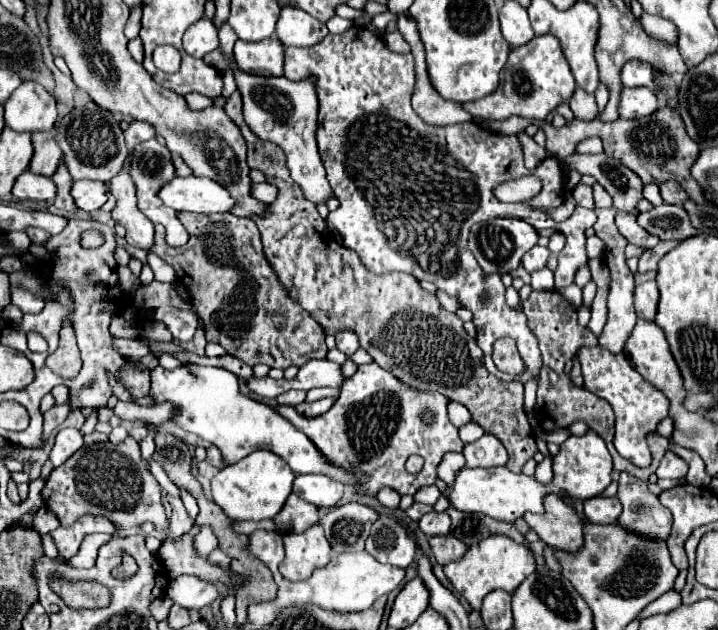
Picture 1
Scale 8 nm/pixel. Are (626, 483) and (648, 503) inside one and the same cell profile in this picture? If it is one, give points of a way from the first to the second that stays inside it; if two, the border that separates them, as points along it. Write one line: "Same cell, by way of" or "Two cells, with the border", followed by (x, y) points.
Same cell, by way of (633, 495)

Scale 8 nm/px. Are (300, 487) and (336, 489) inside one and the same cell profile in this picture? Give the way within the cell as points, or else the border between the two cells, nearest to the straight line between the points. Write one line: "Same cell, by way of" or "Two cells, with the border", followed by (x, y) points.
Same cell, by way of (318, 491)

